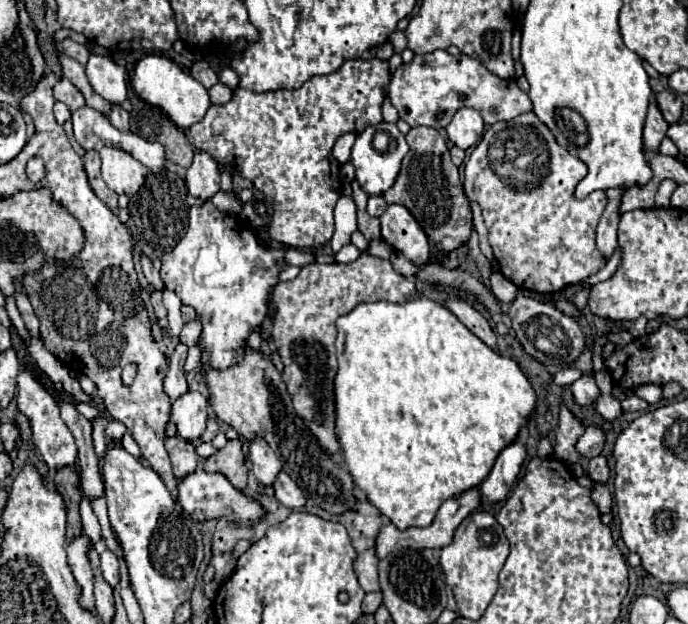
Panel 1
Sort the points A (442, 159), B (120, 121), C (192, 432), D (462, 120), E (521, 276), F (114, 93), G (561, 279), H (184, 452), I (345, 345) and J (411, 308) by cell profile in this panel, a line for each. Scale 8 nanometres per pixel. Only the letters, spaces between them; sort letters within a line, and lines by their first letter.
A
B
C
D
E G
F
H
I J

